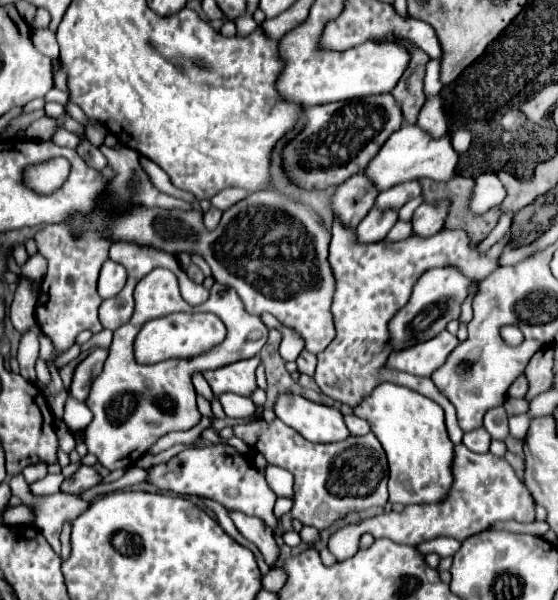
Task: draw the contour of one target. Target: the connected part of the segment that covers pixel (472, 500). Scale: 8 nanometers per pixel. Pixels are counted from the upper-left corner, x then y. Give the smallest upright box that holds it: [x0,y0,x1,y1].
[328,444,534,560]

